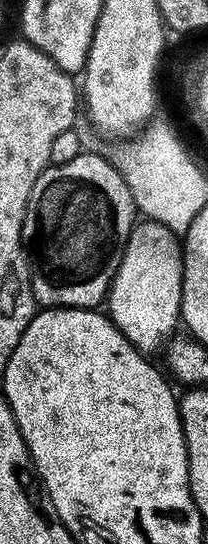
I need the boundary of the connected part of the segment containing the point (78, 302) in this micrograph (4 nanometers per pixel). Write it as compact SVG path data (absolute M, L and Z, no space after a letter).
M83 153L64 165L47 166L32 185L22 216L22 237L25 246L30 246L30 288L34 290L35 304L42 309L97 308L98 302L109 296L110 284L122 264L126 240L136 226L134 215L132 193L109 158Z

